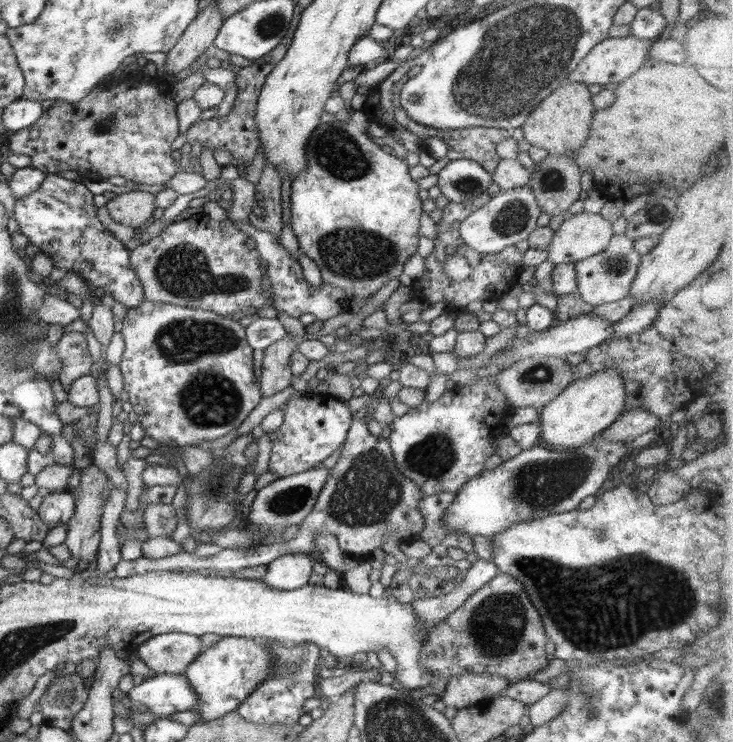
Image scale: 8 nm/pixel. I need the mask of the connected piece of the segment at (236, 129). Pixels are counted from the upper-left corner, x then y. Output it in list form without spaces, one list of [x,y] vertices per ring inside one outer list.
[[[266,59],[242,68],[237,73],[237,95],[230,112],[226,116],[214,116],[206,120],[198,119],[187,131],[182,132],[187,137],[185,143],[192,146],[195,140],[198,140],[201,142],[202,149],[210,148],[213,154],[217,149],[228,150],[233,155],[232,162],[238,159],[238,161],[246,161],[250,164],[260,147],[260,133],[256,131],[256,119],[254,119],[257,98],[266,78],[274,68],[275,66],[268,63]]]

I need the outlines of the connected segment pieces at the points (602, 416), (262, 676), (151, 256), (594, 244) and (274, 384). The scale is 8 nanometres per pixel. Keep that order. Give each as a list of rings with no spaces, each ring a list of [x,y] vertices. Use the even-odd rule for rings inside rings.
[[[602,369],[590,376],[572,381],[550,404],[540,412],[538,424],[544,444],[568,448],[582,447],[597,435],[604,433],[625,411],[626,389],[624,379],[616,369]]]
[[[237,636],[222,637],[214,645],[200,653],[190,663],[184,674],[194,688],[199,702],[190,710],[201,714],[200,723],[216,720],[235,711],[264,682],[270,680],[276,672],[276,657],[268,647],[268,641],[262,638],[246,638]]]
[[[203,213],[198,216],[187,216],[175,220],[173,224],[164,228],[162,233],[141,243],[130,251],[130,264],[136,272],[142,288],[144,298],[152,302],[175,304],[188,308],[212,311],[222,316],[231,316],[235,312],[242,312],[248,306],[253,306],[255,312],[266,306],[273,306],[272,292],[262,293],[264,272],[260,266],[260,253],[256,251],[256,243],[250,235],[236,227],[231,219],[218,222]]]
[[[600,213],[567,215],[547,248],[547,259],[557,264],[577,263],[606,249],[612,239],[612,223]]]
[[[288,334],[282,340],[278,339],[268,348],[264,348],[264,358],[260,360],[260,392],[264,398],[274,396],[290,386],[292,372],[290,368],[290,355],[296,352],[300,340]]]

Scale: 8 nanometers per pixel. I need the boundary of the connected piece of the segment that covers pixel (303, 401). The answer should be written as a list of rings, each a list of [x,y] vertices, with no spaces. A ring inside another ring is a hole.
[[[313,393],[293,397],[286,401],[282,426],[266,433],[272,439],[272,452],[268,473],[280,478],[301,474],[326,461],[346,441],[353,413],[348,401],[336,399],[329,393]]]

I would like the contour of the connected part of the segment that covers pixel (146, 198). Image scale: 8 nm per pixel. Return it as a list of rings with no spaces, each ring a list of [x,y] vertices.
[[[130,191],[107,200],[106,208],[115,222],[141,231],[153,221],[153,212],[157,207],[153,193]]]

